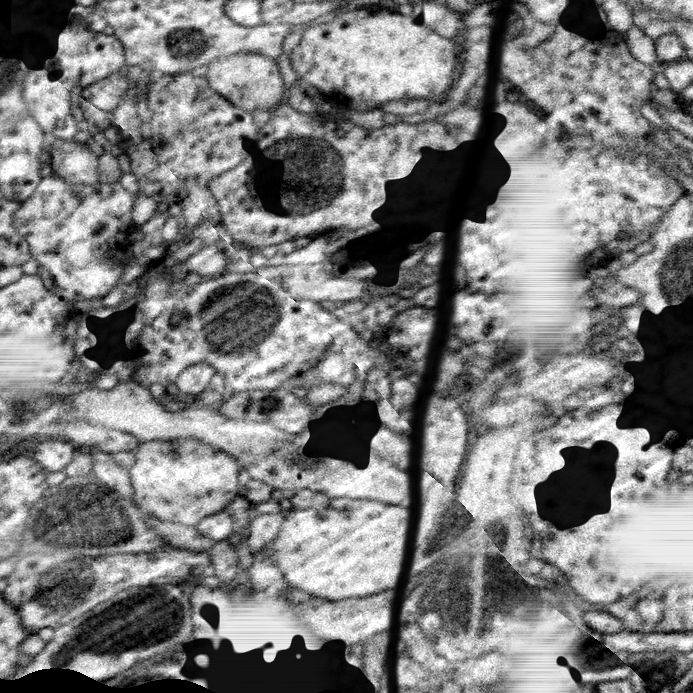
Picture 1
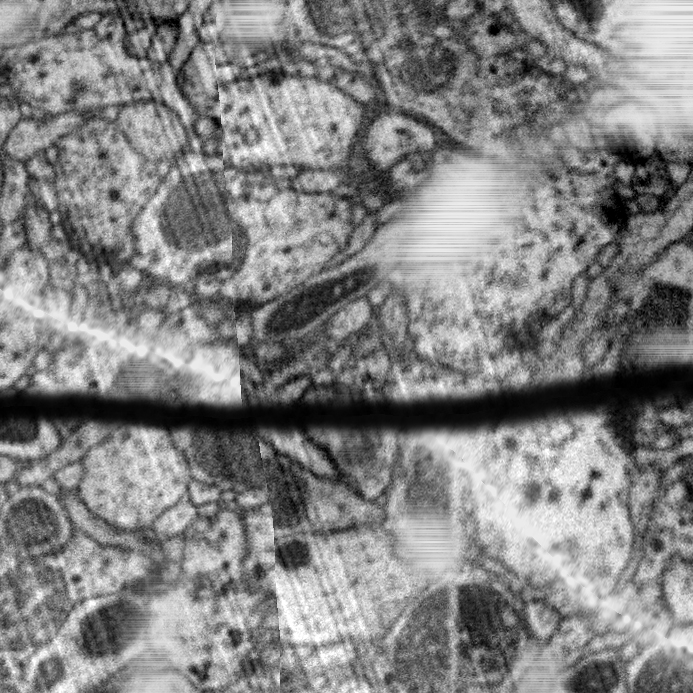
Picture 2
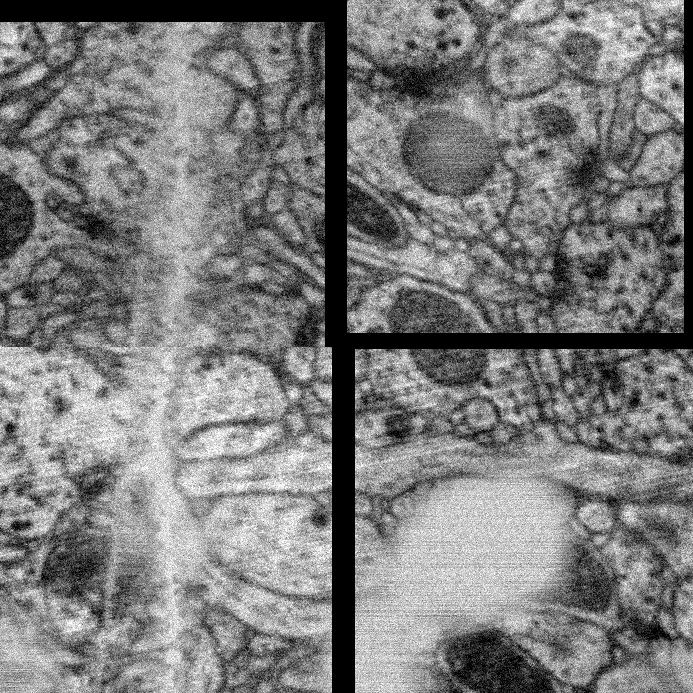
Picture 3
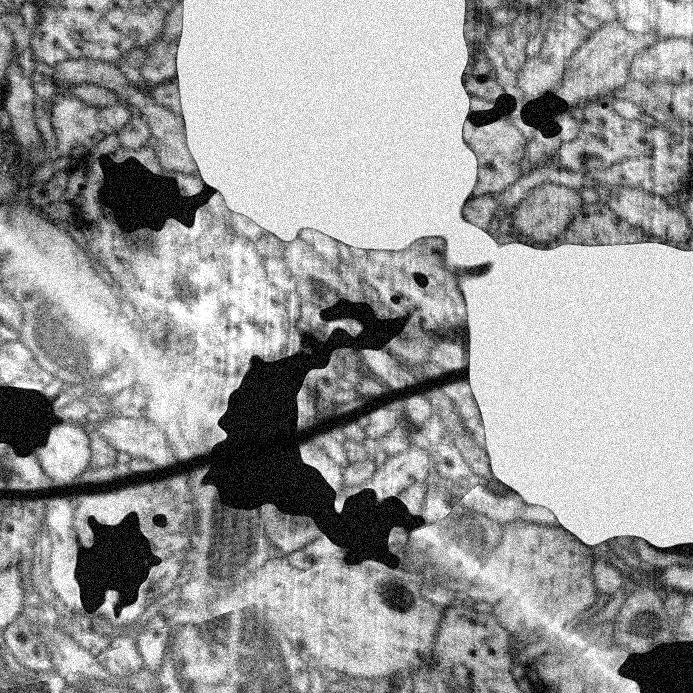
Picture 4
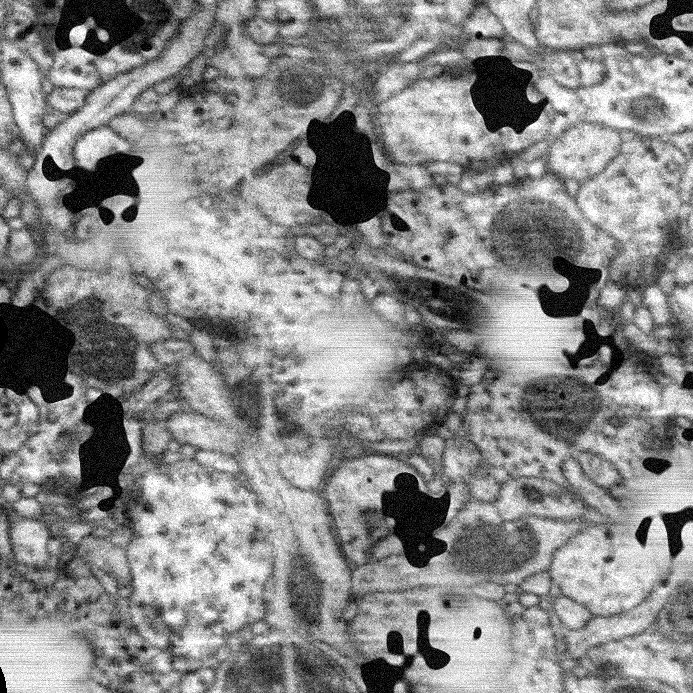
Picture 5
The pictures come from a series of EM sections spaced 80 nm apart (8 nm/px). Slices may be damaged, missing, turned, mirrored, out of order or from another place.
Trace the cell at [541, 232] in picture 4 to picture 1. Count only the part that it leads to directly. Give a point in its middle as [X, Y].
[250, 82]

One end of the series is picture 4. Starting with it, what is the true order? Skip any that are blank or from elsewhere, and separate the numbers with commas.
4, 2, 5, 1, 3

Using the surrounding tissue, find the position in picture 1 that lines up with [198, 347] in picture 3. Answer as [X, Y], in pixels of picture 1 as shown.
[453, 396]

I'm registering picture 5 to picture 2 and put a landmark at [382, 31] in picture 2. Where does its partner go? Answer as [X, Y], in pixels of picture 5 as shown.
[341, 42]

